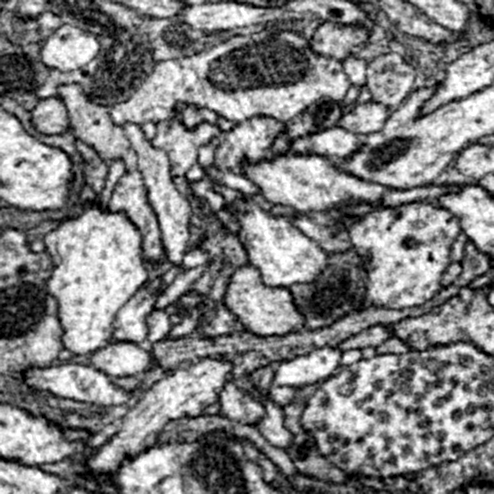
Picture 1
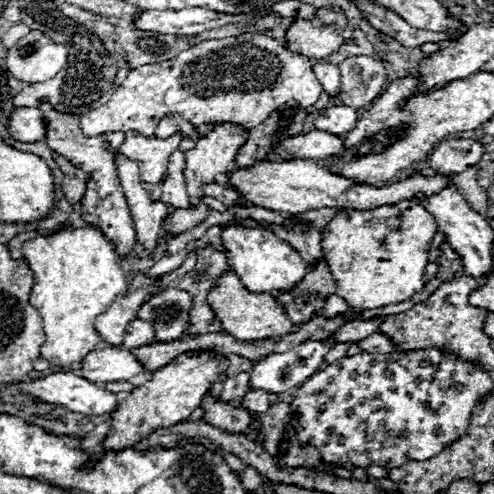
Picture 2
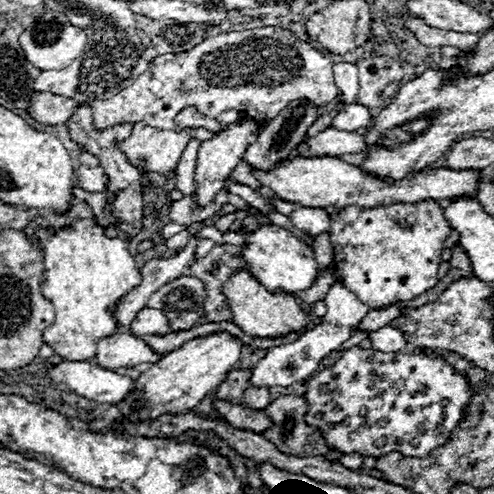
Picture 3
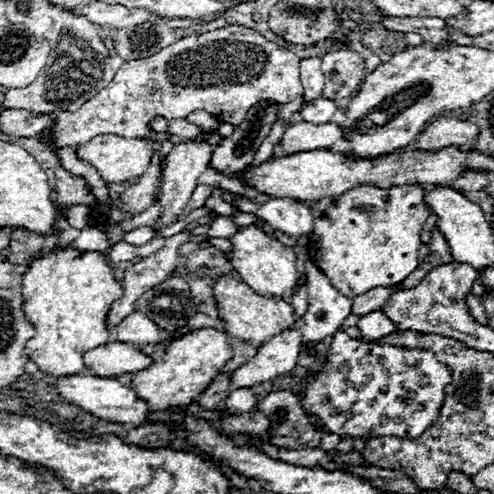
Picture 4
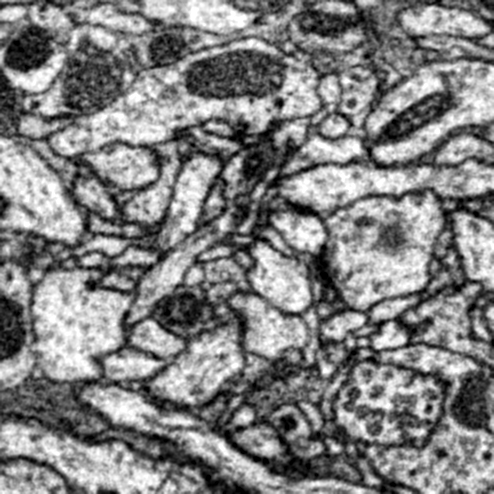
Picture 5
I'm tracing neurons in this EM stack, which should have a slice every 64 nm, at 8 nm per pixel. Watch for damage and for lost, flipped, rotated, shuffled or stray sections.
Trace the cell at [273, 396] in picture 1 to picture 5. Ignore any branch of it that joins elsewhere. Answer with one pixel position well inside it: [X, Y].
[246, 415]

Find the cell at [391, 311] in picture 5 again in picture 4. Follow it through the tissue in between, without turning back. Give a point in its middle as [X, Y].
[362, 305]

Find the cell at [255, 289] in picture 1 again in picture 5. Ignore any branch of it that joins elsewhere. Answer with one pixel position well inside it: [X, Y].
[267, 333]

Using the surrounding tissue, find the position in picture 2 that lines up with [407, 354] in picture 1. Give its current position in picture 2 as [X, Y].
[385, 352]

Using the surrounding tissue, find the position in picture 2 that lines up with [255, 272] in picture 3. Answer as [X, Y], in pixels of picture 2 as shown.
[245, 280]

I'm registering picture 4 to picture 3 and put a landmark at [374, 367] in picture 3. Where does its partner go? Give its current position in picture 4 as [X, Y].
[360, 356]

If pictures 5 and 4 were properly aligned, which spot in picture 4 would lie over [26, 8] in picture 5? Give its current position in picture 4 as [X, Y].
[6, 6]

